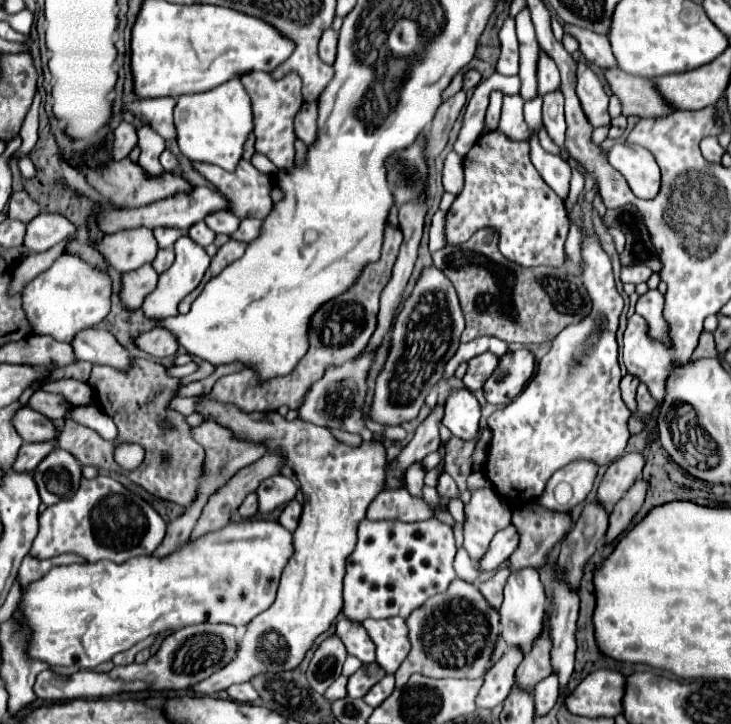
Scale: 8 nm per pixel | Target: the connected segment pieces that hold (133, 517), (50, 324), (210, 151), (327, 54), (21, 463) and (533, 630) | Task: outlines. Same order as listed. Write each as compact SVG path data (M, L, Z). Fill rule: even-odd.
M98 475L94 479L82 479L74 497L46 507L40 515L40 531L32 543L30 555L50 559L72 551L90 563L102 559L124 563L130 557L152 555L164 533L164 519L142 497L136 497L116 479Z
M60 255L50 269L36 275L24 289L24 311L36 335L50 335L70 343L74 333L98 325L110 313L112 283L108 273L86 265L80 257Z
M230 79L218 85L218 89L210 89L204 93L182 95L178 97L174 109L174 123L176 141L182 155L186 155L190 161L206 161L220 165L226 171L234 171L238 161L242 159L244 141L254 129L250 97L240 79Z
M334 29L324 31L324 35L320 39L320 47L318 47L320 59L324 63L328 63L328 65L334 63L334 57L336 57L336 41L338 41L338 33Z
M56 439L54 441L40 441L40 443L24 443L18 459L14 463L16 471L32 471L36 469L36 465L56 447Z
M526 567L520 571L512 571L504 585L504 603L500 607L502 621L502 637L510 647L520 647L524 653L532 649L532 643L542 633L542 619L546 613L544 607L544 585L540 583L540 575L534 567Z

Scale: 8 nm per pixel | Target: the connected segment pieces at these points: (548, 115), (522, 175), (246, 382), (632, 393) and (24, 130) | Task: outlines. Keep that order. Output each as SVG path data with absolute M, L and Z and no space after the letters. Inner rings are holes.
M560 91L548 93L544 95L544 109L542 109L542 117L544 117L544 127L550 135L550 139L560 147L560 157L564 161L570 159L570 155L566 153L564 147L564 135L566 135L566 121L564 121L564 97Z
M498 131L484 133L470 153L464 157L464 173L466 183L462 193L456 197L452 207L446 213L446 241L448 245L460 245L474 231L482 227L494 227L500 233L500 253L522 267L562 267L564 263L564 241L570 229L570 221L566 215L566 207L562 199L542 181L536 167L530 161L530 147L526 141L510 141Z
M386 225L380 261L366 265L358 283L350 291L328 301L324 307L320 307L316 311L316 315L312 317L312 323L310 323L310 331L308 331L310 333L310 349L290 375L260 383L254 371L238 371L238 373L218 379L210 391L210 397L214 397L216 401L222 401L222 403L234 403L246 413L276 411L282 405L286 405L288 409L298 409L308 387L324 375L326 365L340 365L340 363L348 361L350 357L356 357L358 353L362 353L362 349L368 345L368 341L376 329L380 293L386 287L386 283L390 281L392 265L398 257L400 245L402 245L402 233L398 229L394 229L392 225Z
M626 375L622 379L622 383L620 383L620 387L622 387L622 399L624 399L624 403L628 405L630 411L636 411L636 389L638 389L638 383L640 381L634 375Z
M39 91L36 92L32 105L23 121L22 127L20 129L20 137L22 139L22 145L20 149L13 153L8 161L15 157L16 153L27 154L28 149L34 148L38 140L38 126L39 126L39 106L41 103L41 95Z

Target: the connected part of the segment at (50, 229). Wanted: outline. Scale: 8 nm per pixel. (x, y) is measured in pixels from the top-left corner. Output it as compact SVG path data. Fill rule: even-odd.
M40 213L26 227L24 245L30 251L46 251L66 239L76 237L76 227L58 213Z

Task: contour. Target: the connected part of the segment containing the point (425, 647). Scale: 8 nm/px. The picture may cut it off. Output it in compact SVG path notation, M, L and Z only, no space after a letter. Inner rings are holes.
M454 579L446 593L430 597L406 621L410 627L412 649L410 657L406 657L406 661L396 671L396 687L406 685L414 673L434 679L476 679L486 673L500 633L500 621L498 611L486 603L476 585Z

